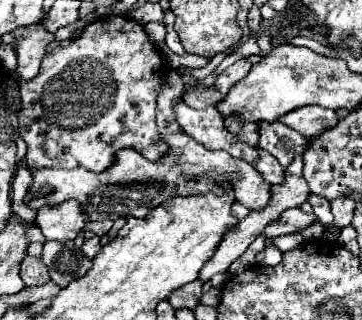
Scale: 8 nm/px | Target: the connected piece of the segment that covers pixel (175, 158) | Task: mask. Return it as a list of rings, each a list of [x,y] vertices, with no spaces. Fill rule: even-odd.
[[[168,133],[160,135],[160,139],[168,145],[168,157],[164,161],[148,161],[142,153],[136,153],[136,149],[122,149],[116,153],[116,165],[110,165],[104,169],[104,173],[92,173],[88,169],[40,169],[32,171],[34,183],[30,193],[36,193],[42,185],[52,185],[56,191],[48,197],[36,197],[28,205],[32,209],[40,209],[46,205],[58,205],[68,199],[76,199],[80,203],[90,201],[90,213],[88,217],[92,221],[102,221],[102,219],[120,219],[120,217],[144,217],[150,209],[158,207],[160,203],[168,201],[170,197],[186,195],[186,193],[206,193],[206,191],[216,191],[218,185],[214,183],[216,177],[220,179],[236,179],[234,193],[236,201],[246,205],[248,209],[264,209],[270,201],[270,183],[264,181],[264,177],[246,161],[234,159],[226,151],[212,151],[194,141],[186,133]],[[190,175],[200,175],[202,179],[188,181]]]

